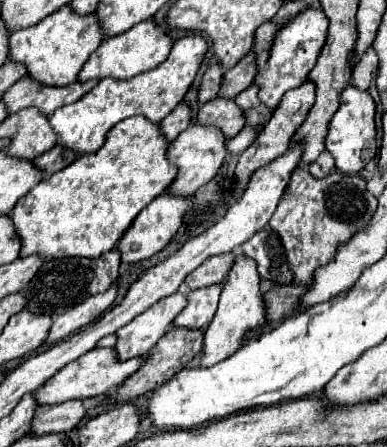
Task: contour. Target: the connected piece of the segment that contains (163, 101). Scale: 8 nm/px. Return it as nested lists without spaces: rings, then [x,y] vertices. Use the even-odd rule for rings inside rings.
[[[185,36],[175,42],[171,56],[151,72],[143,72],[131,80],[103,78],[91,92],[87,92],[79,102],[61,106],[49,118],[53,130],[59,134],[59,142],[77,154],[89,154],[103,146],[107,130],[117,122],[145,114],[151,122],[161,122],[173,108],[183,100],[189,86],[193,84],[201,62],[207,52],[207,40],[201,36]]]

